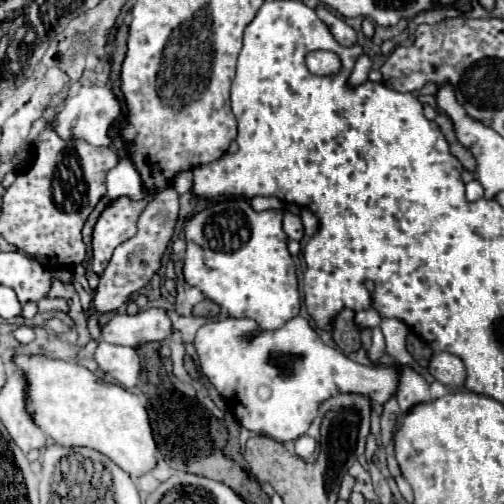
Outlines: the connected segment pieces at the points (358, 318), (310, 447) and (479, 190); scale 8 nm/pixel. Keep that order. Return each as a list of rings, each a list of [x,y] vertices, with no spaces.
[[[362,310],[362,312],[356,312],[354,316],[354,324],[358,328],[376,328],[380,326],[380,314],[376,310]]]
[[[300,436],[300,438],[296,440],[296,454],[298,454],[300,458],[310,458],[310,456],[314,454],[314,450],[316,450],[316,440],[314,440],[314,438],[310,438],[310,436]]]
[[[474,178],[474,180],[470,180],[468,184],[466,184],[466,200],[480,200],[484,196],[484,188],[482,188],[482,184]]]

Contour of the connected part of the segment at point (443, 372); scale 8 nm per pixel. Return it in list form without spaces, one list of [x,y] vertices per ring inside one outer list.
[[[448,352],[434,354],[428,364],[428,372],[434,376],[436,382],[452,388],[464,386],[464,380],[466,380],[466,368],[462,360],[458,360],[458,356]]]

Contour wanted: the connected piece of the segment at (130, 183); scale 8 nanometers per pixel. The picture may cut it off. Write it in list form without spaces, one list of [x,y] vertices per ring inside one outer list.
[[[124,158],[114,166],[108,176],[106,176],[106,186],[108,186],[108,198],[116,200],[118,196],[130,196],[138,200],[138,196],[144,196],[142,192],[142,182],[134,166],[130,164],[130,158]]]

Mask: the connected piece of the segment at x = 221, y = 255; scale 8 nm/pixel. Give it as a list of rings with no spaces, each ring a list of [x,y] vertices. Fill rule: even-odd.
[[[222,198],[186,222],[184,238],[188,242],[186,282],[200,288],[228,316],[252,318],[264,330],[276,330],[298,316],[300,294],[296,268],[286,248],[288,236],[282,230],[282,210],[254,212],[242,198]]]

